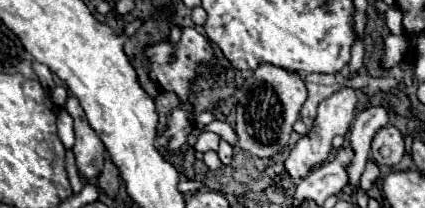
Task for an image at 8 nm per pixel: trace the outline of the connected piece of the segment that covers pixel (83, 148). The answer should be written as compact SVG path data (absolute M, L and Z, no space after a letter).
M67 97L65 103L67 113L73 117L75 123L75 159L77 159L77 167L81 171L81 175L85 175L87 179L97 177L103 169L103 155L105 155L105 145L99 139L99 135L89 127L85 113L79 105L79 101L75 97Z

